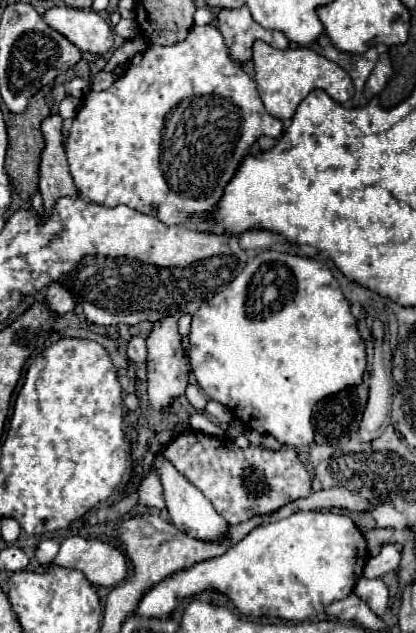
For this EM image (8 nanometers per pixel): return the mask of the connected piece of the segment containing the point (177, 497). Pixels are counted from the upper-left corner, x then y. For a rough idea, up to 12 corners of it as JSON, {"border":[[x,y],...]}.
{"border":[[155,452],[171,522],[191,538],[219,540],[227,522]]}

